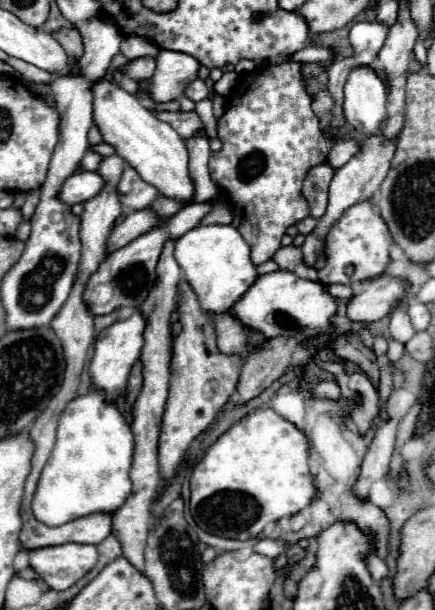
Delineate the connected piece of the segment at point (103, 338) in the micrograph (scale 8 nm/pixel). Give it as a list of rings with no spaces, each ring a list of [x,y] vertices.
[[[137,310],[125,320],[117,320],[115,324],[107,326],[99,332],[95,342],[95,356],[91,360],[89,372],[93,378],[93,386],[105,390],[109,400],[117,400],[117,396],[125,394],[127,390],[127,376],[131,372],[131,366],[139,360],[141,348],[143,348],[143,330],[145,330],[145,318]]]

